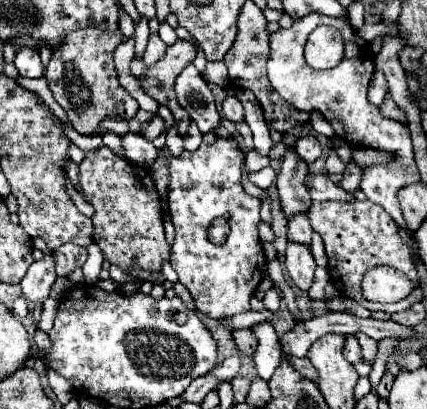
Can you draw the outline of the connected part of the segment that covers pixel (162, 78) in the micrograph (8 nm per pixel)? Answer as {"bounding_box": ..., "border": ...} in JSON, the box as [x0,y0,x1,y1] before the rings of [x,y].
{"bounding_box":[141,40,195,134],"border":[[[177,40],[173,46],[167,48],[165,56],[153,64],[151,68],[145,70],[145,78],[141,80],[143,90],[155,98],[159,104],[165,104],[175,120],[179,122],[179,132],[185,134],[187,126],[189,126],[189,114],[179,106],[177,96],[175,96],[175,78],[179,76],[179,72],[185,68],[185,64],[189,64],[195,58],[195,48],[191,42],[185,40]]]}

